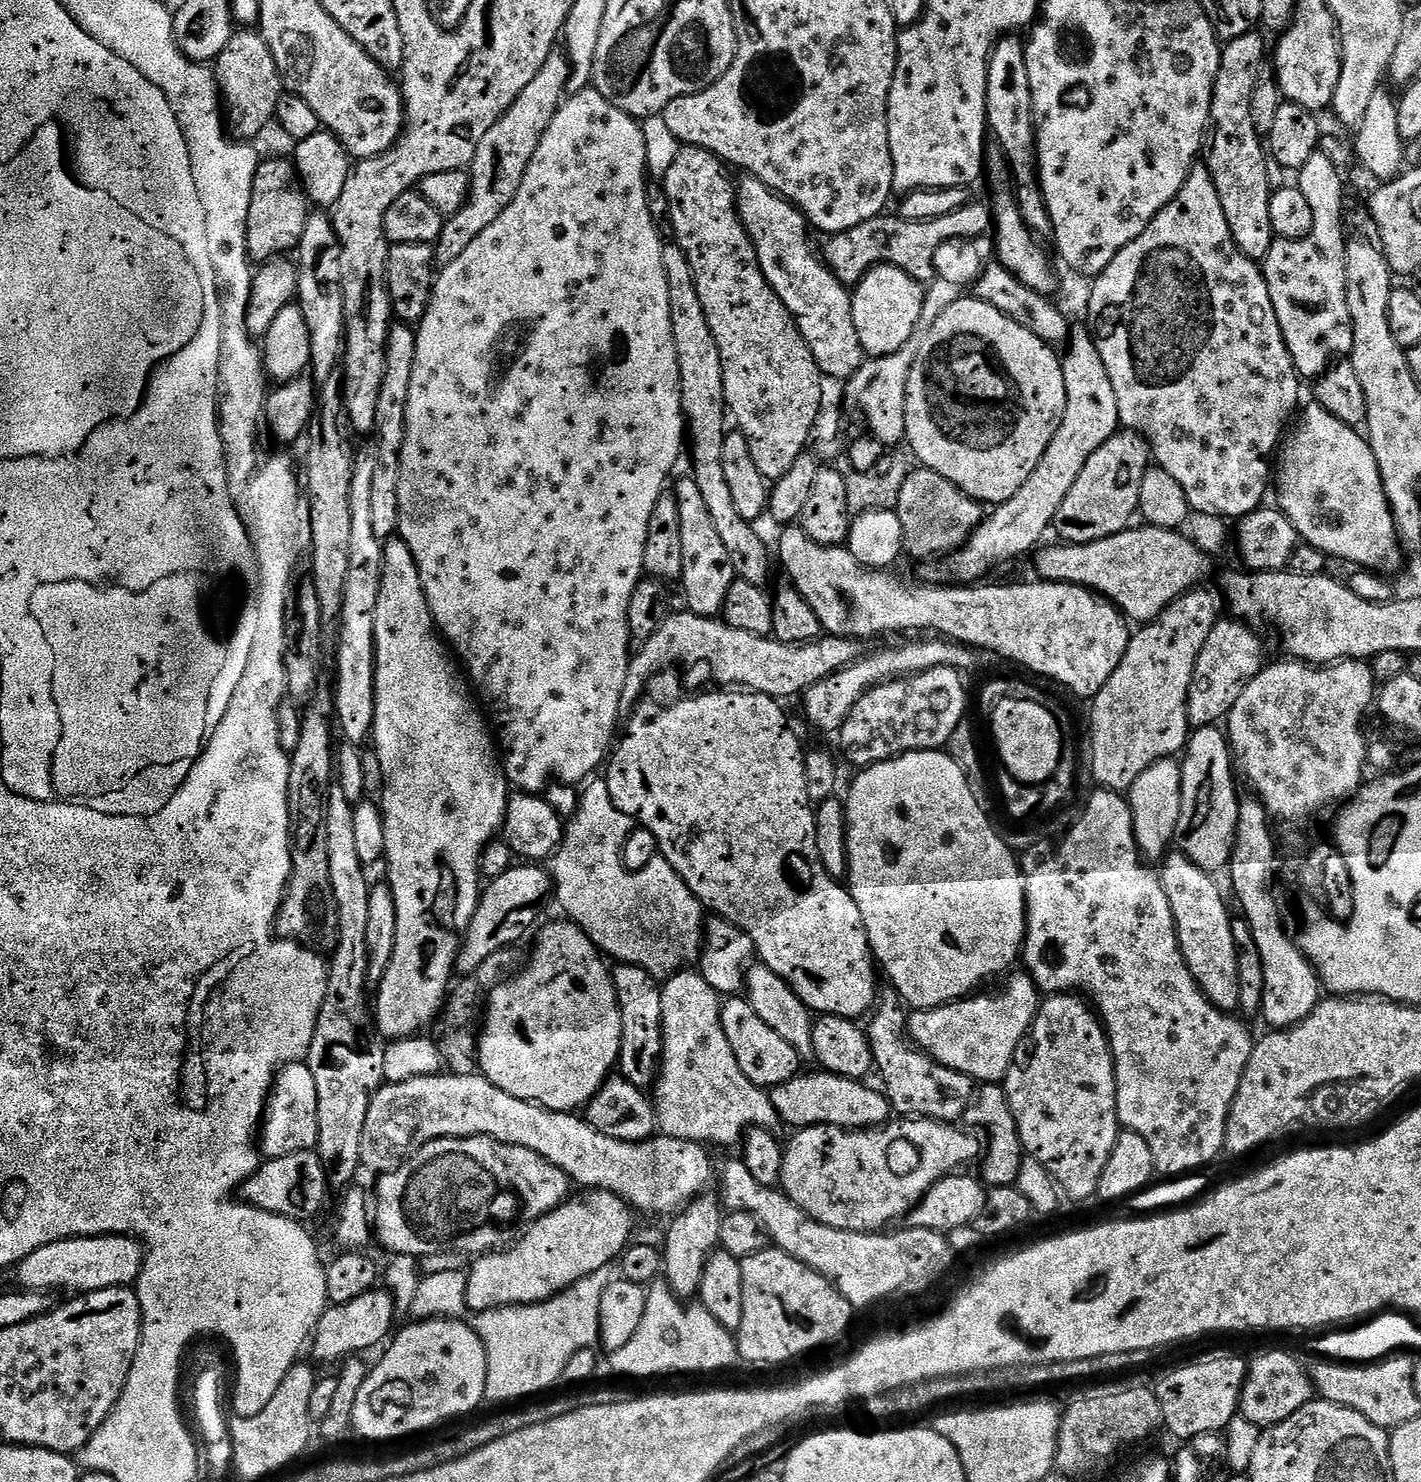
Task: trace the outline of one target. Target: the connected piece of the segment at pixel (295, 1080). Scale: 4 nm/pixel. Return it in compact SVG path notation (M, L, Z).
M289 1067L282 1086L275 1091L262 1130L262 1152L265 1157L279 1158L313 1151L320 1140L320 1092L316 1080L304 1068Z

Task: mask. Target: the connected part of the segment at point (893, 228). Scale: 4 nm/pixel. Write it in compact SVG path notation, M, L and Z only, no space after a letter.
M969 202L959 211L945 216L936 216L932 220L905 220L899 214L881 214L872 220L862 222L845 232L837 232L824 244L822 259L831 268L836 279L845 286L852 286L873 266L891 264L893 268L901 268L911 280L925 282L933 279L932 259L947 240L975 238L989 231L993 223L993 213L987 204Z

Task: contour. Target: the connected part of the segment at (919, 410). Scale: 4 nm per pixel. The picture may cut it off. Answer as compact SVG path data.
M975 296L960 298L948 305L944 312L938 315L929 326L920 346L916 352L916 360L911 361L907 371L908 381L904 383L904 426L906 440L911 445L911 455L921 465L946 478L954 486L958 486L965 494L982 504L999 506L1008 501L1028 481L1030 474L1034 472L1044 457L1045 450L1051 440L1052 425L1055 423L1057 413L1063 413L1065 406L1065 374L1063 361L1053 351L1049 343L1046 343L1032 331L1020 326L1007 315L998 311L996 307Z

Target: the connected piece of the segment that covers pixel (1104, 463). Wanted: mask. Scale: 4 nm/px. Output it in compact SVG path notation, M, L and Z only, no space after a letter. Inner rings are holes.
M1117 431L1110 439L1102 442L1098 450L1090 454L1090 458L1078 474L1074 486L1064 498L1062 498L1056 512L1052 515L1051 527L1056 528L1056 532L1061 541L1069 544L1089 544L1095 540L1101 540L1107 536L1113 536L1119 532L1125 531L1129 527L1128 519L1138 512L1140 502L1140 487L1144 471L1150 466L1150 449L1148 441L1143 436L1131 431Z

